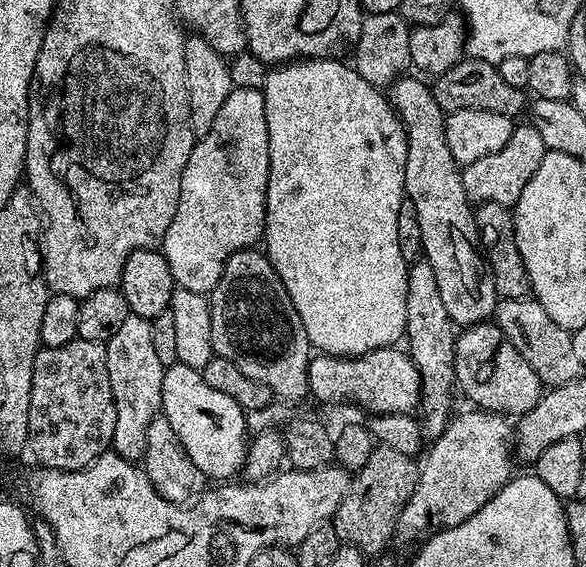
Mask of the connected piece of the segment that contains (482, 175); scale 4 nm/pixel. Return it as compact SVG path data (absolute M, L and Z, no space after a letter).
M530 122L517 123L510 134L510 142L502 146L494 154L486 154L486 158L478 158L478 162L470 162L462 168L462 186L466 186L468 199L476 204L498 202L514 206L526 190L526 182L534 178L534 170L542 166L542 158L546 149L538 130Z

